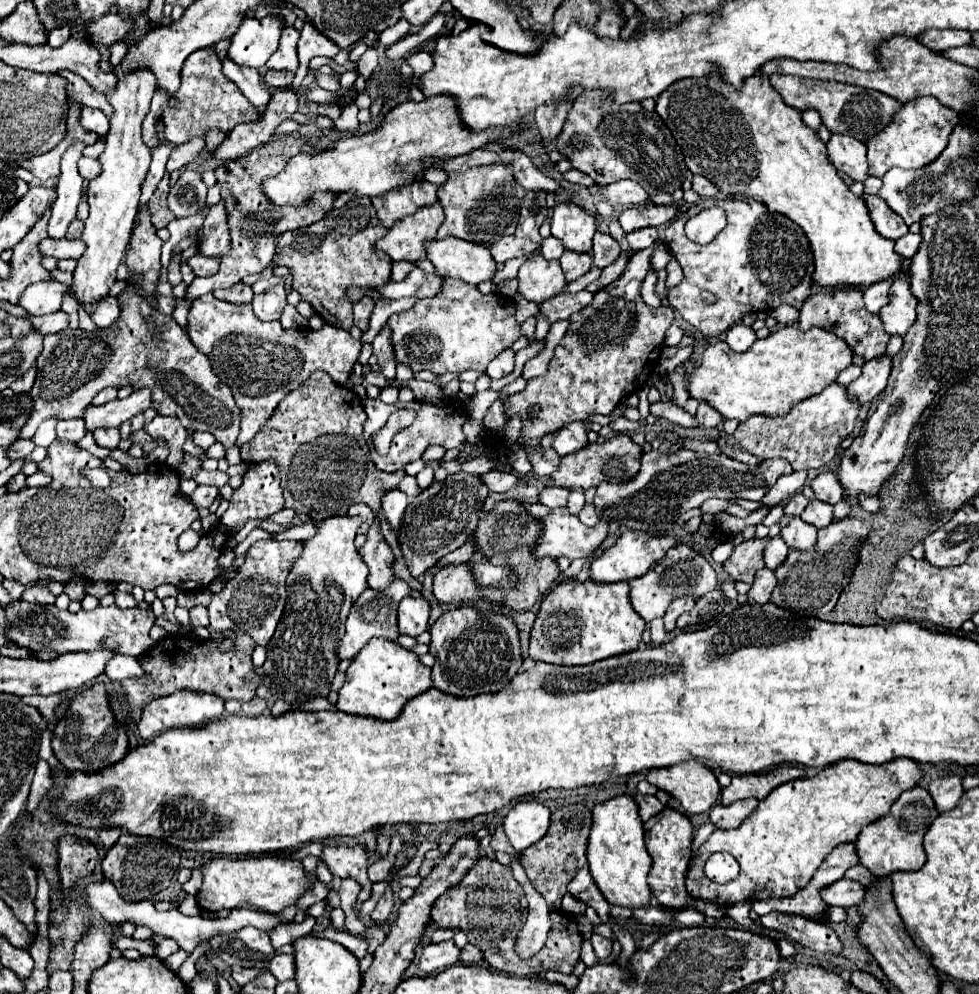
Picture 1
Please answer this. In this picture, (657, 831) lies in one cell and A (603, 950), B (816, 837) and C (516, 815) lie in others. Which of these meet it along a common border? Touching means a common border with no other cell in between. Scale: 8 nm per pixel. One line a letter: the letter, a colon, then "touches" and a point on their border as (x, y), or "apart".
A: apart
B: touches (685, 878)
C: apart

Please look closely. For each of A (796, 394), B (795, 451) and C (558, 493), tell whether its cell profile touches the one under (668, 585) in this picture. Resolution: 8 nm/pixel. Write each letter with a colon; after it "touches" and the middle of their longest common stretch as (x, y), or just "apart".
A: apart
B: apart
C: apart

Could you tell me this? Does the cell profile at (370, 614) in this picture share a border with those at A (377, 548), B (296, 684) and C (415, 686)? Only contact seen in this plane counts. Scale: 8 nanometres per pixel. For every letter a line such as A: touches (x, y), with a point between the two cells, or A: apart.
A: touches (381, 590)
B: touches (345, 622)
C: touches (369, 640)

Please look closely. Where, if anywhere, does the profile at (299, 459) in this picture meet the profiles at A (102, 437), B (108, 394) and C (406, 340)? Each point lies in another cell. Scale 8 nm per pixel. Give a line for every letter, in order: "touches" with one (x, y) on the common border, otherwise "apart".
A: apart
B: apart
C: apart

